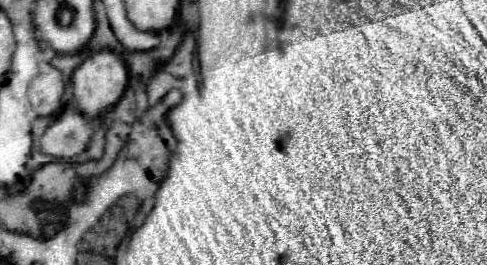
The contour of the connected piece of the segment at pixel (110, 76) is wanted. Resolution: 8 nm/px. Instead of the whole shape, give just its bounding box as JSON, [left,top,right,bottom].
[72,50,128,118]

